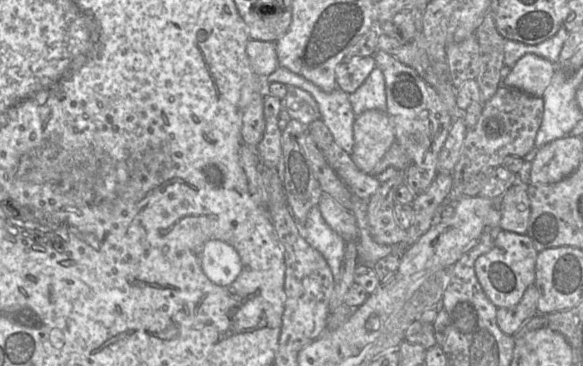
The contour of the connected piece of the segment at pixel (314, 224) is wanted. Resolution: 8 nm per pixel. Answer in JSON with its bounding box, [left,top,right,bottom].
[300,207,346,282]

